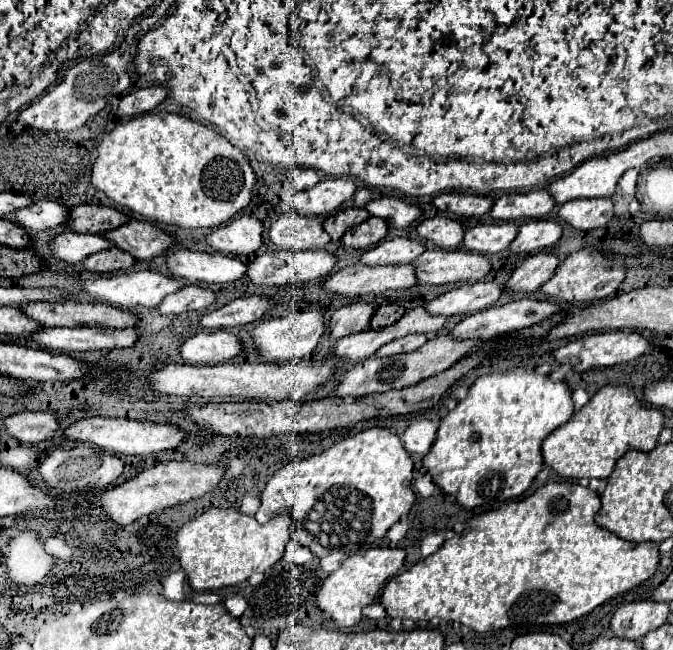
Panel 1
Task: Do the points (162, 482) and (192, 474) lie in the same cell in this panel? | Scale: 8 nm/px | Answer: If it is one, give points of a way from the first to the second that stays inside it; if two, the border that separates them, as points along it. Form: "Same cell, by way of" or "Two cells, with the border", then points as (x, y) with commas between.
Same cell, by way of (176, 478)

